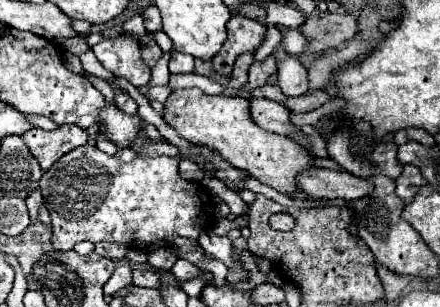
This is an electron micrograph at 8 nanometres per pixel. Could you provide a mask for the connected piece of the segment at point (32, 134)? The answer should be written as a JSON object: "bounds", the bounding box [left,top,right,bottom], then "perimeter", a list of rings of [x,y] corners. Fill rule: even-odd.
{"bounds":[22,125,92,171],"perimeter":[[[62,125],[54,131],[30,129],[22,135],[22,139],[30,147],[30,153],[38,159],[42,171],[48,171],[64,153],[92,141],[92,137],[88,137],[88,133],[76,125]]]}

